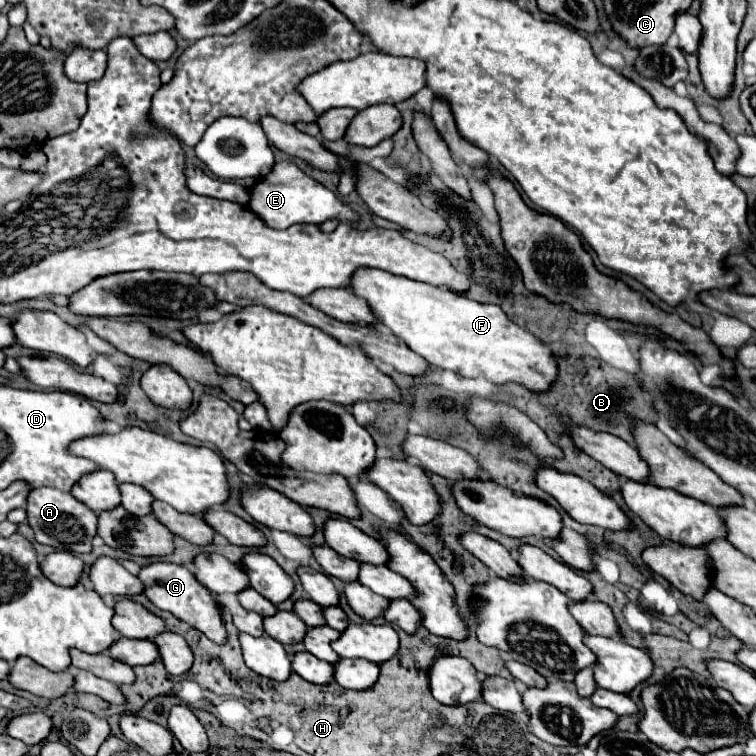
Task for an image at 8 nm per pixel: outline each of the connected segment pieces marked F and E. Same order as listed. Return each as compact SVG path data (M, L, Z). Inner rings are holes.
M362 267L352 275L352 291L358 297L364 297L374 315L382 325L386 325L396 337L404 339L406 345L424 357L428 363L440 369L450 369L462 377L482 377L494 385L504 385L504 383L520 383L532 393L546 393L550 385L558 377L558 363L554 359L554 353L550 347L546 347L536 335L528 333L526 329L518 327L514 321L506 317L506 313L496 307L496 305L486 305L486 303L476 303L464 295L452 293L448 289L438 289L420 281L412 281L406 277L390 275L380 269L368 269Z
M292 159L278 161L274 171L268 177L254 183L254 187L250 189L248 209L254 211L268 227L274 227L274 229L288 229L296 223L320 225L326 219L336 219L336 221L346 221L346 223L360 221L360 215L350 205L342 203L322 183L304 175L304 171L300 171L300 167Z

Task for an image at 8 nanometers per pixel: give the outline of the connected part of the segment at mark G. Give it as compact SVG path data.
M152 563L142 567L140 571L140 581L144 583L146 591L144 595L162 611L170 611L174 617L178 617L180 621L188 623L190 627L202 631L210 641L214 643L224 643L226 639L226 629L224 629L224 621L220 615L220 603L214 597L212 591L208 591L206 587L202 587L202 583L196 579L196 575L184 567L184 565L174 565L174 563Z

